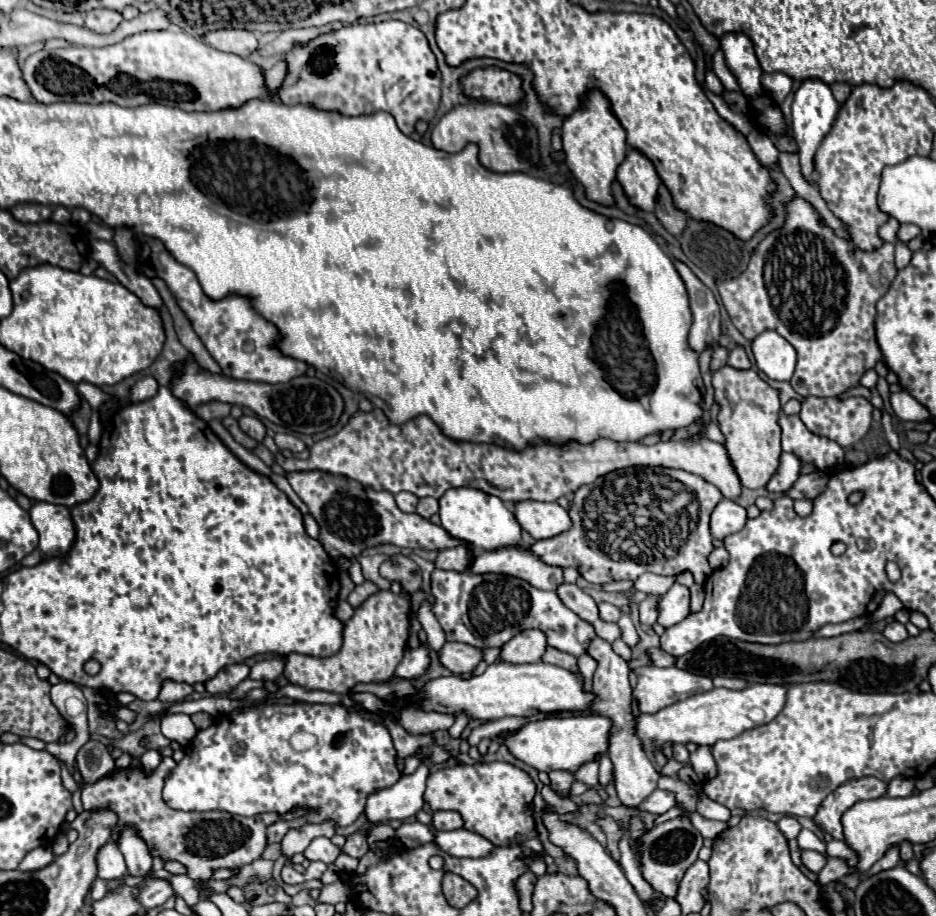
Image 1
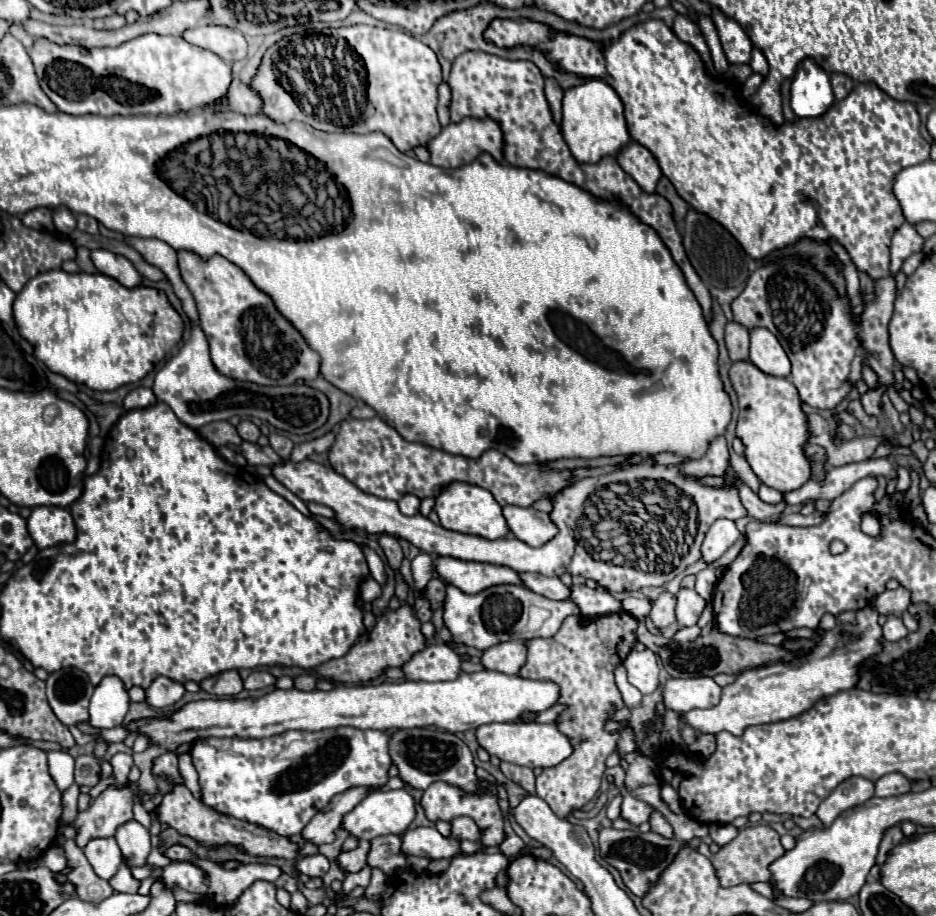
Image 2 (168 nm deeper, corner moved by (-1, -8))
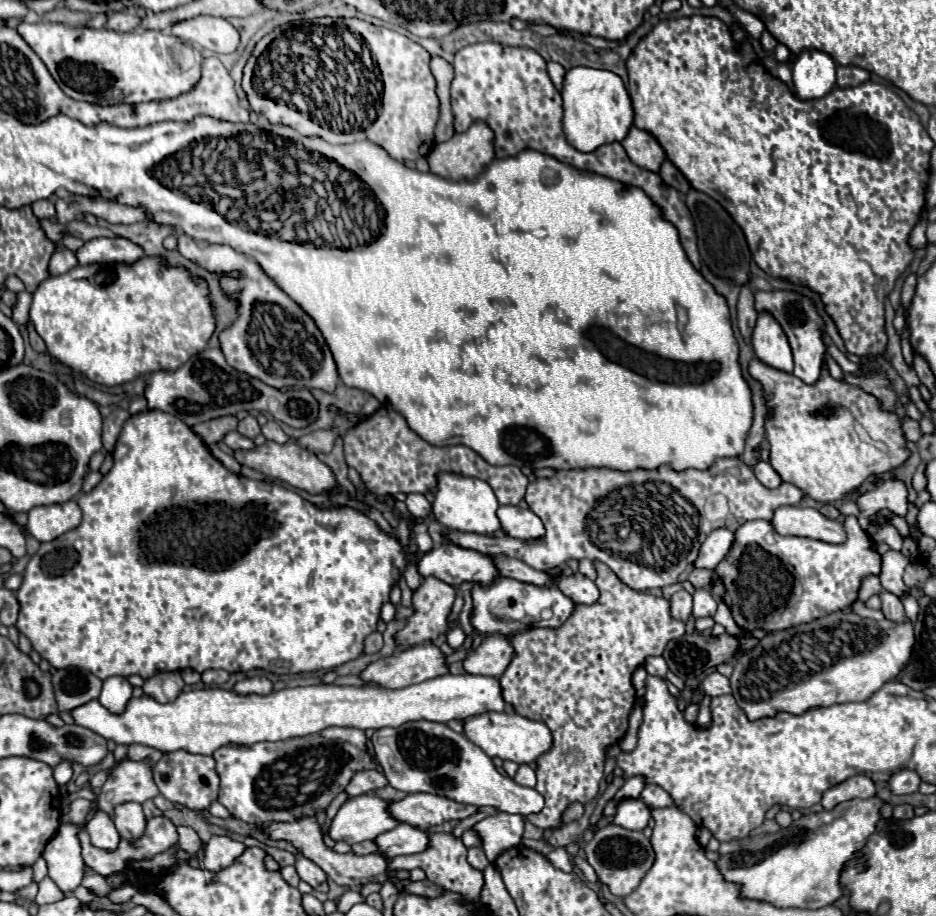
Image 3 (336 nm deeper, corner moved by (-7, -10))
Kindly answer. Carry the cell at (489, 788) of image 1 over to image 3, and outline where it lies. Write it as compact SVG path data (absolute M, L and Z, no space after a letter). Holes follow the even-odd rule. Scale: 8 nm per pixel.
M408 794L404 800L392 802L392 816L400 822L428 830L448 820L464 820L476 814L476 806L452 802L450 798L436 794Z

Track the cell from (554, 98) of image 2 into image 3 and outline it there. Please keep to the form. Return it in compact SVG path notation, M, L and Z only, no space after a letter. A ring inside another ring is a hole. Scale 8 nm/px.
M548 62L548 74L550 74L550 80L552 80L552 84L558 88L558 92L562 90L562 86L564 86L564 74L566 74L566 70L560 66L560 64L556 64L556 62Z

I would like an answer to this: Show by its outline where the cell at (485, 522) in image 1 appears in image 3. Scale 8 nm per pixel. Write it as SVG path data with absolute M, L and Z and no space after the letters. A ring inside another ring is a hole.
M438 474L438 490L434 496L434 516L448 530L458 532L476 532L476 534L494 534L500 530L500 520L496 516L498 500L492 488L478 478L466 478L458 474Z

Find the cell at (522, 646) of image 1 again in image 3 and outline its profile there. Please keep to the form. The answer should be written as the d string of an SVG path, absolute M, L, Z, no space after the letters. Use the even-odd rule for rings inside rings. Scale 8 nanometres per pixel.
M500 636L482 638L482 644L478 646L478 650L466 656L464 668L470 674L500 678L506 672L512 658L514 658L514 648L508 638L500 638Z

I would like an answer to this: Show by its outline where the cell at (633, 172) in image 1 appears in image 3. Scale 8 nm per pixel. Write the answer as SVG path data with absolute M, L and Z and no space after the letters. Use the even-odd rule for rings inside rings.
M630 128L628 136L622 140L622 146L628 154L628 158L650 172L658 172L662 162L666 160L666 154L662 150L662 146L656 142L656 138L644 130L638 128Z

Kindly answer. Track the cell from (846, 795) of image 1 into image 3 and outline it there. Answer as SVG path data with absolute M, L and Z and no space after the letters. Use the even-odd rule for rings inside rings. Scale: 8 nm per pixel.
M860 774L844 780L840 786L834 786L832 790L826 790L822 798L822 806L824 810L832 810L840 802L848 802L854 798L872 798L874 794L876 794L874 782L868 776Z

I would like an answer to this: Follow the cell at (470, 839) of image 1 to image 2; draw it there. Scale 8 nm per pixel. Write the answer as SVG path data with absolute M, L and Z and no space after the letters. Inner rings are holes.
M420 826L398 834L402 840L402 854L426 858L452 858L460 854L458 840L444 838L434 826Z

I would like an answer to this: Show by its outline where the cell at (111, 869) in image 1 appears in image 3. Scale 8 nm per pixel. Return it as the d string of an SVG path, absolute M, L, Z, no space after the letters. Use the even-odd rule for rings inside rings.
M96 812L94 818L86 824L86 832L90 834L92 846L106 850L106 852L114 852L118 850L120 844L120 834L114 826L114 822L104 814L104 812Z

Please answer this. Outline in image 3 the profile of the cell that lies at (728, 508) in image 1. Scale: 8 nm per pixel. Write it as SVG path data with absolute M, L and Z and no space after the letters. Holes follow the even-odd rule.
M718 528L708 534L706 542L700 548L698 560L694 562L696 568L708 568L714 570L728 554L728 550L734 544L734 532L728 528Z

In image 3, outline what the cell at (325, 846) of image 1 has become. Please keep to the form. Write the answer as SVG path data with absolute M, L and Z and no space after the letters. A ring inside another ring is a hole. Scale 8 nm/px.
M298 858L296 860L296 870L298 870L300 880L308 882L312 888L316 888L318 884L322 884L322 882L328 880L326 872L320 866L316 866L314 862L310 862L308 858Z

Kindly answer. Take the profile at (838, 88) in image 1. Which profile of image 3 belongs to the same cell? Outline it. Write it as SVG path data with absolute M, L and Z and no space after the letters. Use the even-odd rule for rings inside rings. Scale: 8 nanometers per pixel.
M838 66L836 70L836 84L844 90L844 88L854 88L864 84L870 78L870 74L862 68L852 68L852 66Z

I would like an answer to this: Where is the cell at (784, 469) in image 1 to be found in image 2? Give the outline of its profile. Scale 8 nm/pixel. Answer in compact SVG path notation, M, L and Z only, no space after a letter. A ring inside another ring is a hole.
M760 484L760 490L758 490L758 496L768 502L768 504L776 504L776 502L782 502L782 492L776 492L774 488L766 486L766 484Z

